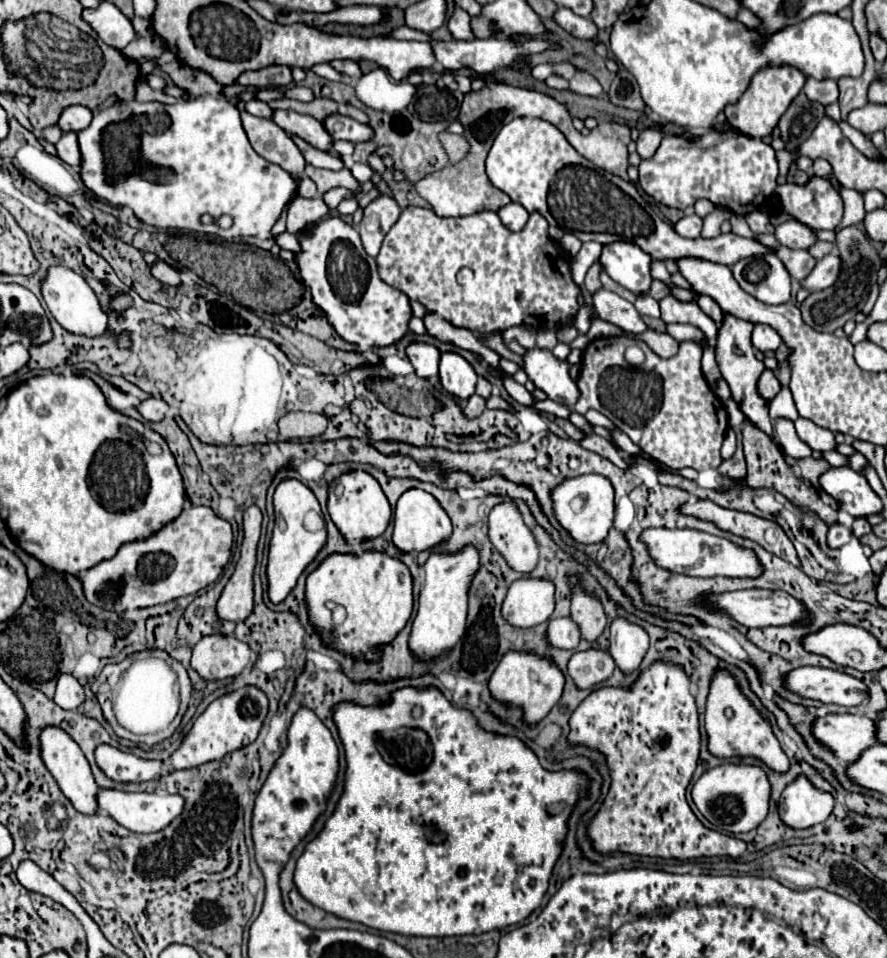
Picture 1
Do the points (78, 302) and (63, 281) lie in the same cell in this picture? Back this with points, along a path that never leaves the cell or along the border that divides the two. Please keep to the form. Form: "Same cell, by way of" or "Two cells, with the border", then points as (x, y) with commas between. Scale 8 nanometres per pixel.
Same cell, by way of (75, 290)

